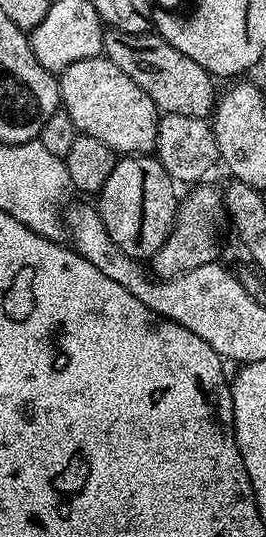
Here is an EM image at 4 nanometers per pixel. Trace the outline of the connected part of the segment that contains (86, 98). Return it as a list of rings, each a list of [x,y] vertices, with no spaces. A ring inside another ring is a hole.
[[[104,55],[70,63],[59,74],[60,104],[80,133],[102,139],[120,155],[148,155],[155,150],[160,135],[158,110],[146,91],[132,82]]]

